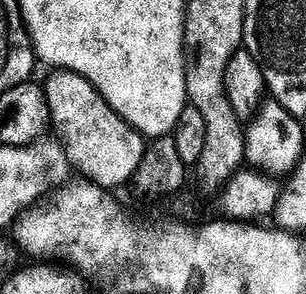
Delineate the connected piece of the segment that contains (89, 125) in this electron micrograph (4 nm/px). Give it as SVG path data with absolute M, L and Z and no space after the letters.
M53 71L50 74L43 81L45 101L49 104L52 128L57 128L70 163L82 173L82 178L105 190L113 191L116 185L124 186L145 158L146 138L132 129L101 98L101 94L88 79L68 71Z

